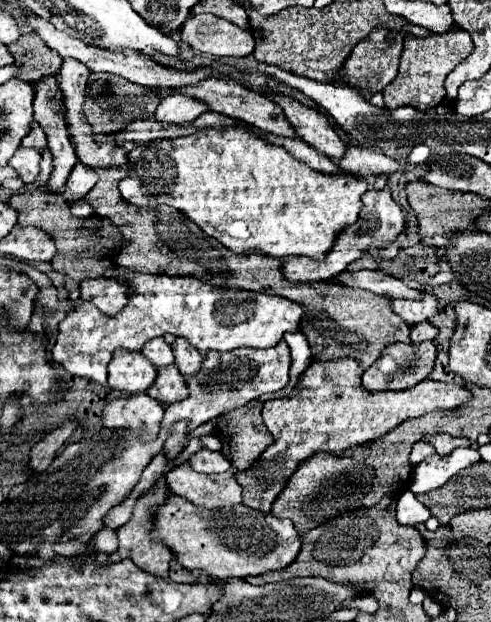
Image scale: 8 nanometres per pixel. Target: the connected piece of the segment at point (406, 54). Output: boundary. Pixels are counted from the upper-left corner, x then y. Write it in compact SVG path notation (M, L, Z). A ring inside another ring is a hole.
M465 30L459 32L445 32L439 36L425 36L417 38L411 36L405 40L405 48L401 54L399 62L399 74L395 80L383 88L385 96L385 106L387 108L397 108L397 106L413 106L417 110L427 110L443 102L445 98L445 88L443 82L447 74L471 52L471 36Z

